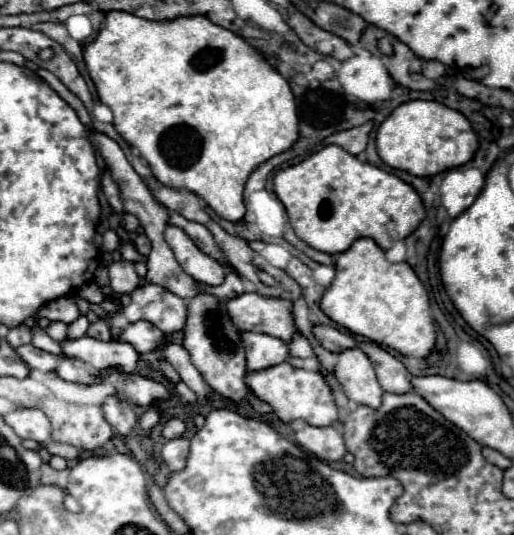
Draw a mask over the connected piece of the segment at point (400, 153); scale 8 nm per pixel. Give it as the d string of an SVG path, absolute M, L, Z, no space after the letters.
M410 100L392 110L380 124L376 134L376 148L382 162L390 168L406 170L414 176L434 176L466 164L476 148L478 138L464 114L440 102Z

